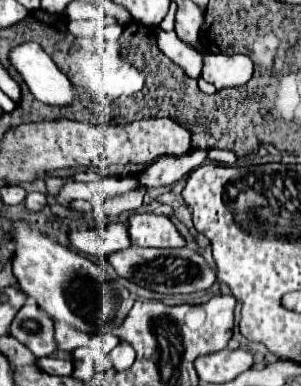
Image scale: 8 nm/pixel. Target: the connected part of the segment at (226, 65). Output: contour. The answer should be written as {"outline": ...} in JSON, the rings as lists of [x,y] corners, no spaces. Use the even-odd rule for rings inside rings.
{"outline":[[[201,52],[203,56],[203,78],[211,82],[217,90],[231,88],[231,86],[243,86],[251,74],[253,64],[243,54],[213,54],[213,52]]]}

